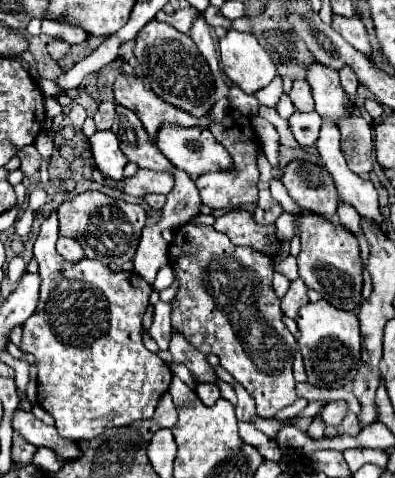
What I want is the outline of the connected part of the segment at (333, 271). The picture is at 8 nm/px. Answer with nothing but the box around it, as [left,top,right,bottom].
[294,212,362,310]

